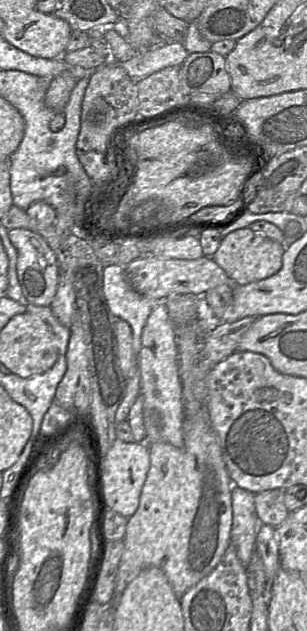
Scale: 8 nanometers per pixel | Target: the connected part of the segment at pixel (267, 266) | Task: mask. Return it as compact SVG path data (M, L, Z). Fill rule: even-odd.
M250 228L237 229L222 238L212 260L225 271L234 285L246 285L276 274L282 267L285 247Z

